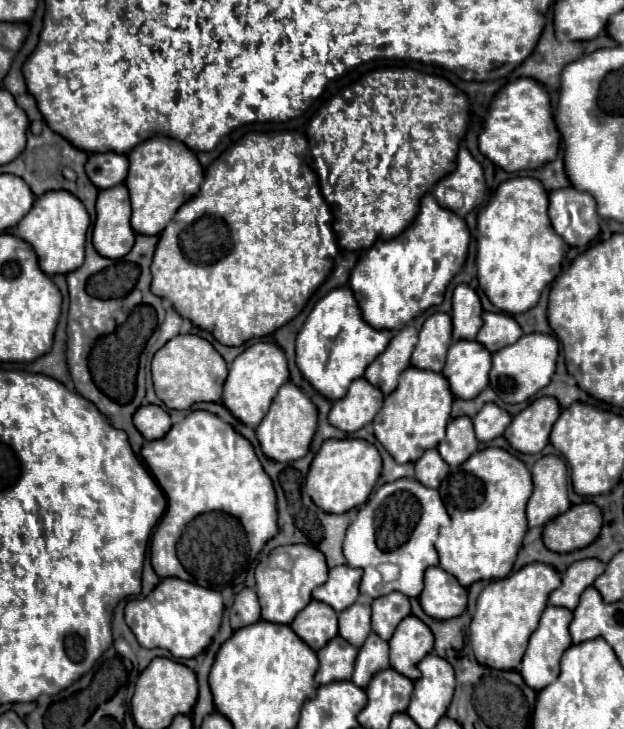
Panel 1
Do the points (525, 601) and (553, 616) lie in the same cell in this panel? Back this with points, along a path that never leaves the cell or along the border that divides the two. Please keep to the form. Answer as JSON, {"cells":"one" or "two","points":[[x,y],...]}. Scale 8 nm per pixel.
{"cells":"two","points":[[518,671],[522,667],[521,662],[525,655],[530,635],[538,628],[542,613],[547,604],[549,604]]}

